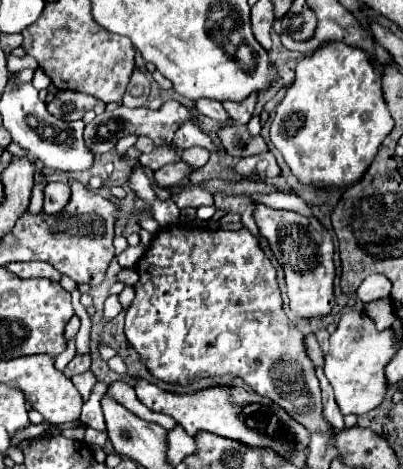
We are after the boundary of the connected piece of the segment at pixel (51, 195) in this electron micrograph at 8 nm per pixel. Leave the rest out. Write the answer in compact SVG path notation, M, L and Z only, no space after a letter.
M53 181L45 185L45 203L43 203L43 211L49 215L61 213L63 207L69 203L71 199L71 191L69 185L63 181Z

